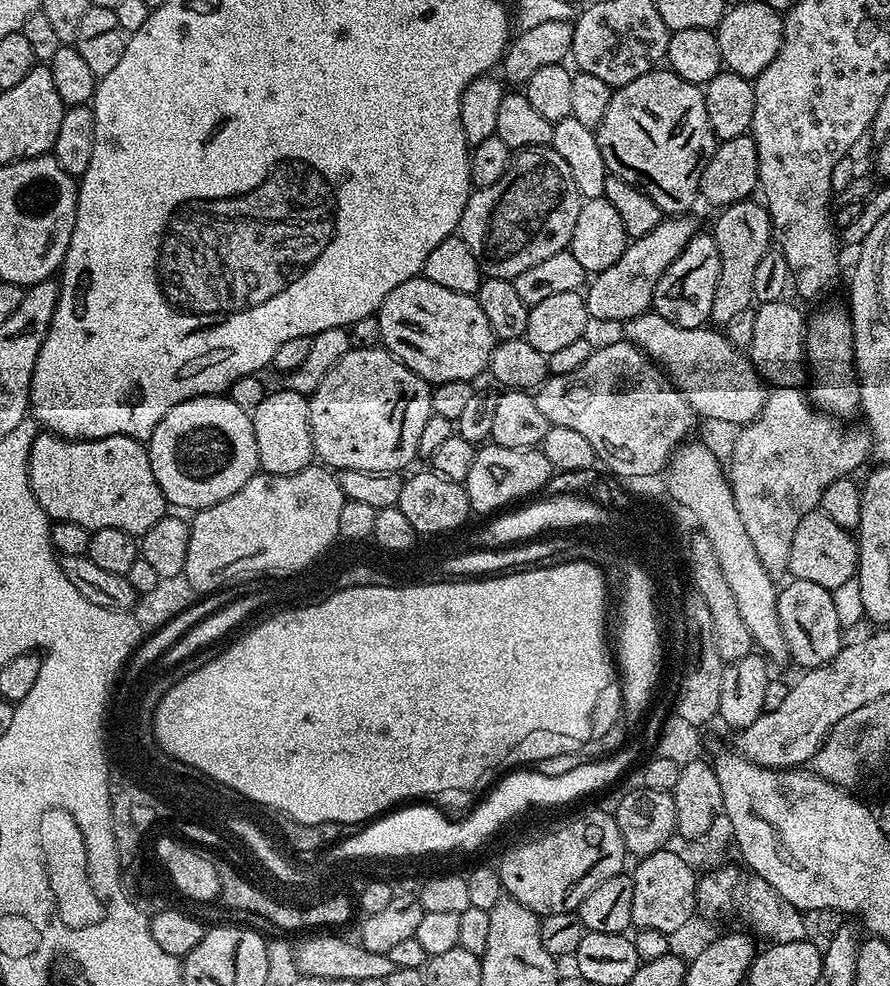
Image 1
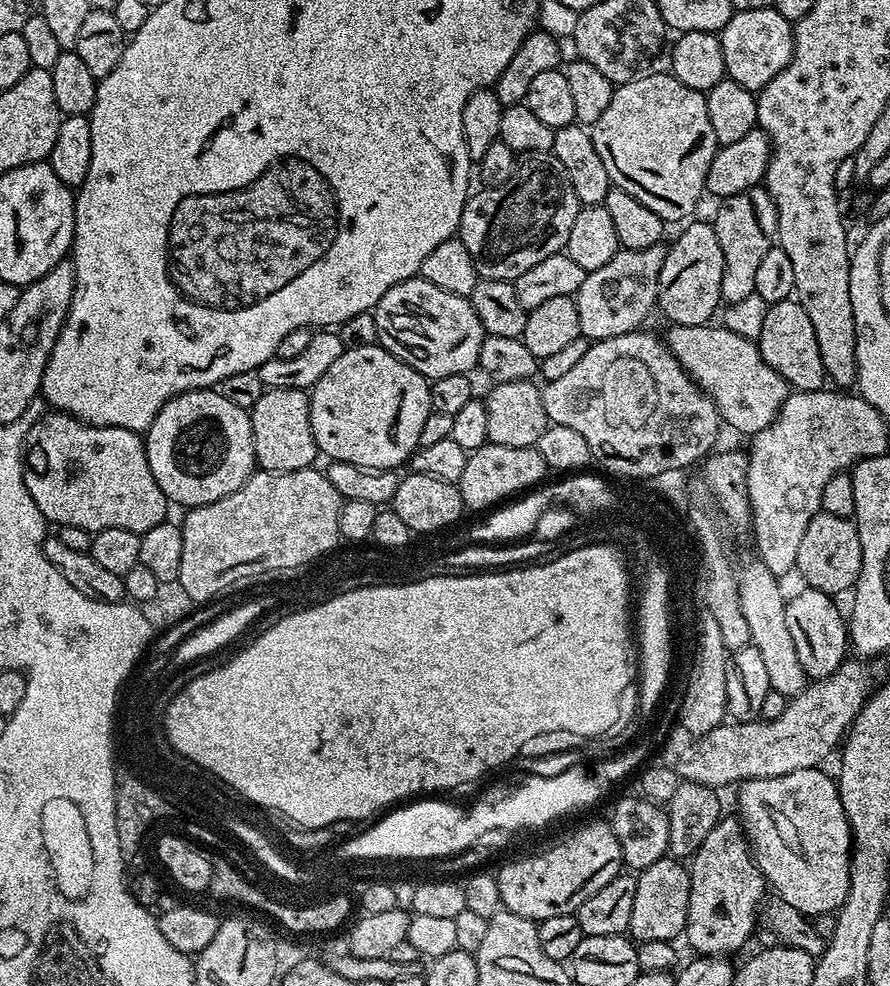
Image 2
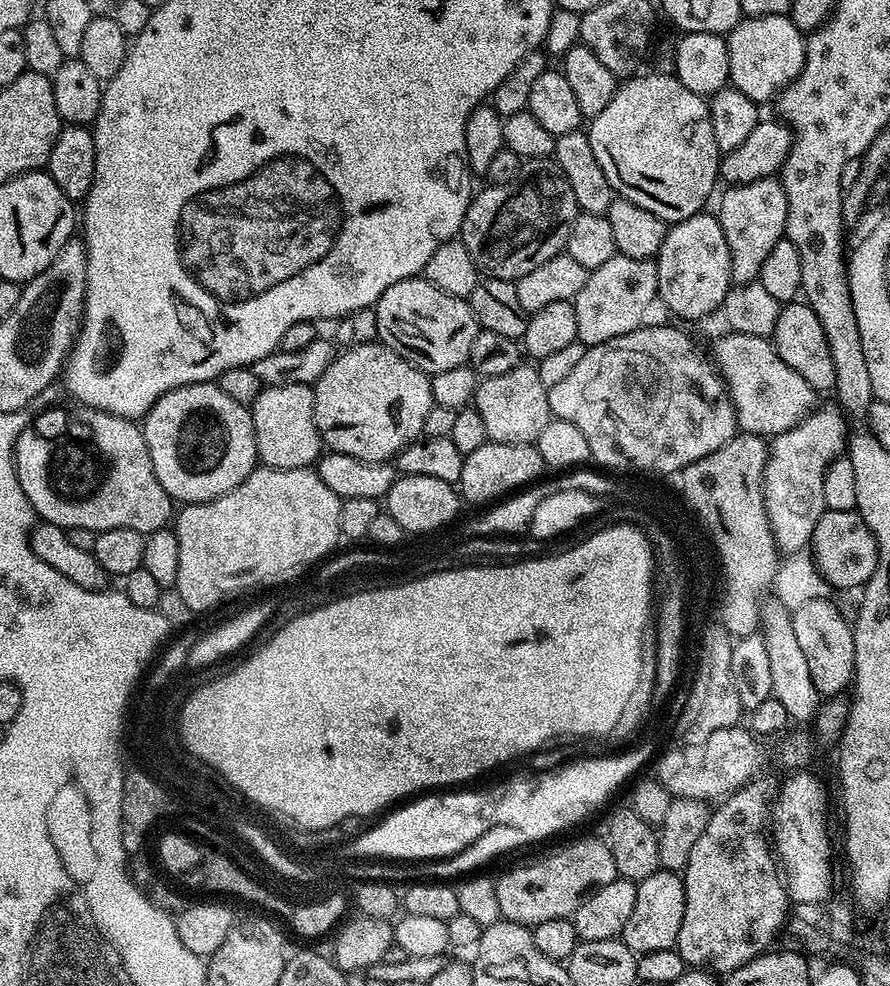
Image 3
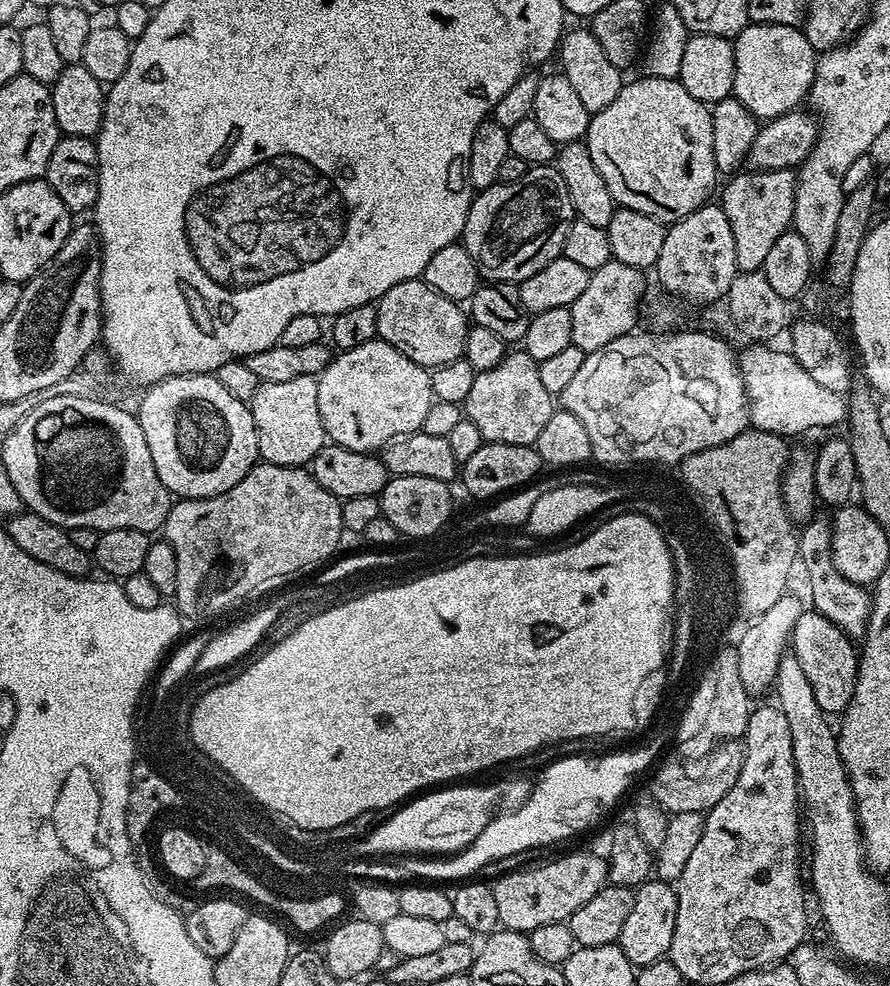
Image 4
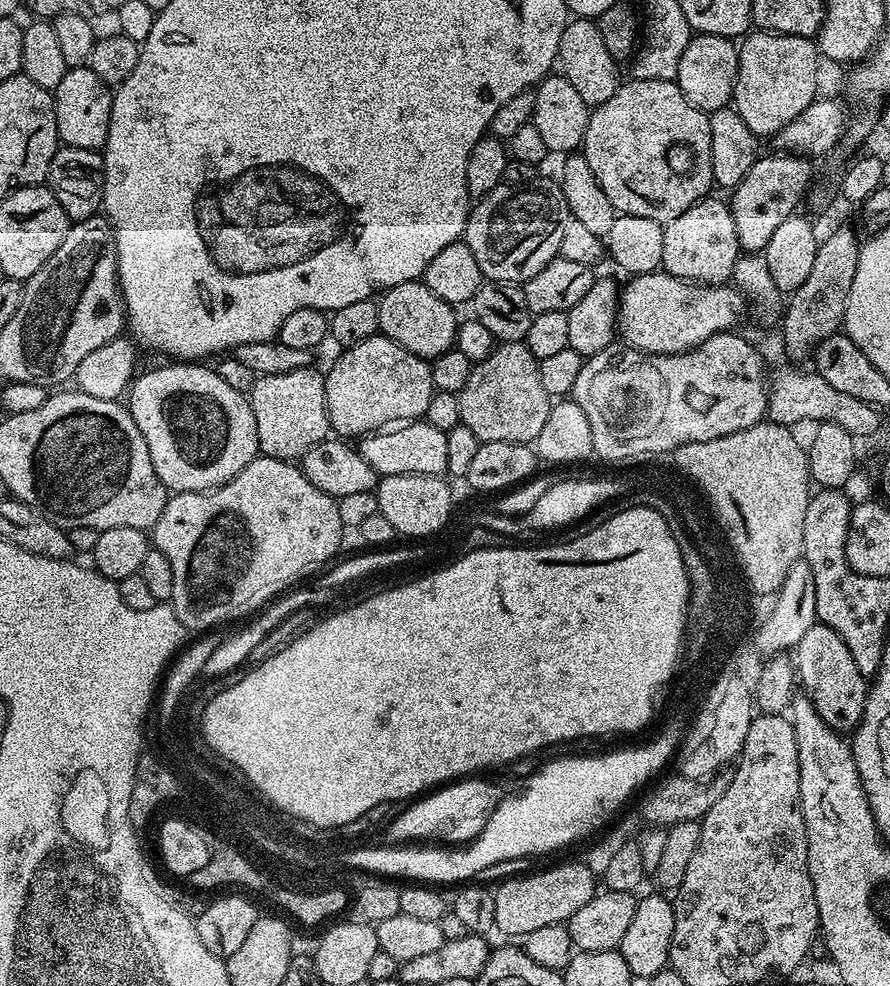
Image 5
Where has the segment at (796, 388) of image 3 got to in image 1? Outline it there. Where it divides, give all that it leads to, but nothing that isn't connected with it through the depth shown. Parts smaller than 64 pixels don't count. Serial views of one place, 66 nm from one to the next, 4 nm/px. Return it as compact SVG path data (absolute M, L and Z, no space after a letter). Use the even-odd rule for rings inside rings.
M654 310L623 321L623 339L659 364L668 379L684 395L697 417L717 420L720 424L743 426L758 418L769 389L760 379L752 361L741 349L734 347L723 331L712 326L683 328L666 322Z

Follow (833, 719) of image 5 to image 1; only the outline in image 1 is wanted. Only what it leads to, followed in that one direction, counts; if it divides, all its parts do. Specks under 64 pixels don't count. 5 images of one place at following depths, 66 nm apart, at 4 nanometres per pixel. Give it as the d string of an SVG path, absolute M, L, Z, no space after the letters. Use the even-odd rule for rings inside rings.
M789 579L789 584L779 589L776 597L778 618L782 634L788 643L788 655L801 664L801 669L817 668L830 662L842 647L842 629L838 610L834 610L832 592L815 582Z

